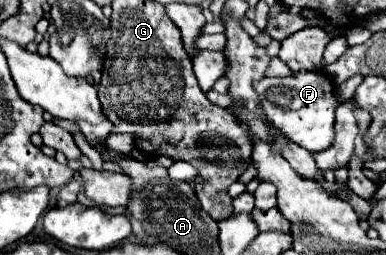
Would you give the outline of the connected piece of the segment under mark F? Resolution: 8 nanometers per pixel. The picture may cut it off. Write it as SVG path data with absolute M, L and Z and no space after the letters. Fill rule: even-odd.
M315 71L295 73L293 77L285 79L263 77L261 81L257 81L255 91L261 97L261 105L267 119L293 143L311 153L327 149L333 143L333 117L339 101L333 95L333 85L329 77Z

